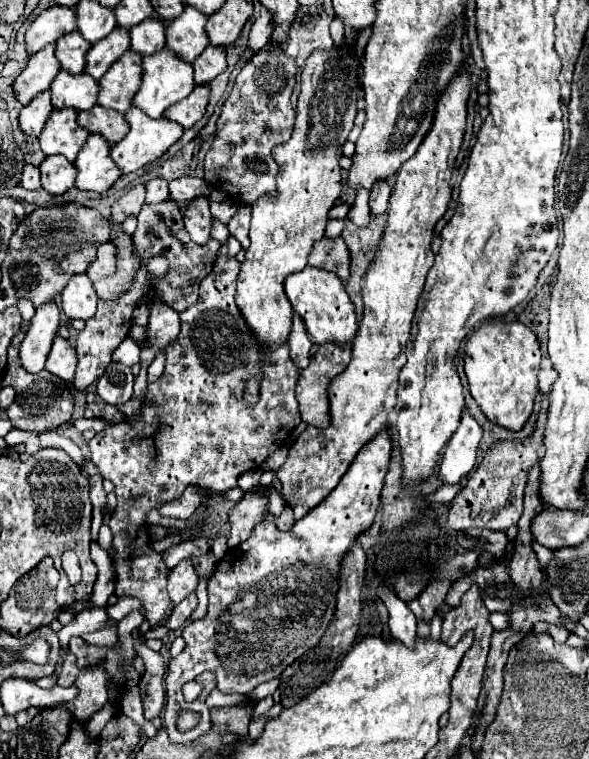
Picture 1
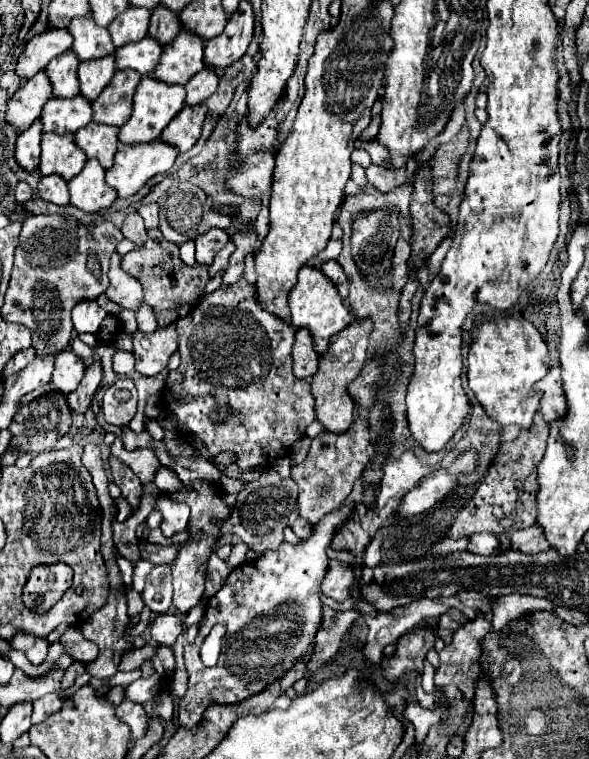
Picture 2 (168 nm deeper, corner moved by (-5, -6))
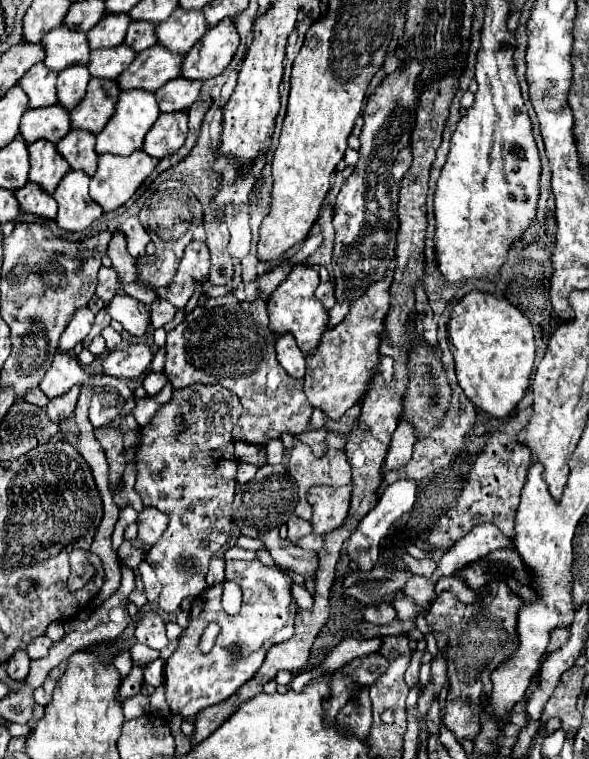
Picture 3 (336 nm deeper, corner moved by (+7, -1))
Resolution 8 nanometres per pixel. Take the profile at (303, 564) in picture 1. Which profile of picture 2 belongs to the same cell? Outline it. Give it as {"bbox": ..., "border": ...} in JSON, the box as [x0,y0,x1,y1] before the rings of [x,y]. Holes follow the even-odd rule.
{"bbox":[177,501,355,727],"border":[[[347,501],[335,513],[327,513],[313,525],[309,539],[297,545],[283,541],[279,549],[265,551],[263,557],[235,567],[221,591],[207,601],[205,623],[195,643],[187,645],[183,655],[189,687],[177,705],[181,727],[195,727],[209,703],[237,703],[261,693],[267,685],[291,671],[309,647],[315,645],[315,635],[323,623],[321,583],[327,575],[327,547],[335,533],[349,521],[355,505],[355,501]],[[217,623],[227,627],[223,649],[217,665],[205,669],[199,659],[199,647]]]}

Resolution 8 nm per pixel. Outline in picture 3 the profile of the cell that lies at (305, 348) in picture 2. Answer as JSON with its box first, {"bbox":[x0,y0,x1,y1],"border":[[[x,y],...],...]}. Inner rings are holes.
{"bbox":[277,334,305,378],"border":[[[283,334],[277,338],[277,360],[285,368],[285,372],[293,378],[305,376],[305,354],[297,348],[297,342],[291,334]]]}

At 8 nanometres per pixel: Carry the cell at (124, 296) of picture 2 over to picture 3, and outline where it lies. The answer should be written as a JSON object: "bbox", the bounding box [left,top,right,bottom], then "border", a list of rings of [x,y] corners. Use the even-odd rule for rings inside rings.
{"bbox":[109,296,151,336],"border":[[[115,296],[109,304],[109,314],[113,320],[121,322],[123,328],[133,334],[133,336],[145,336],[147,326],[151,324],[149,318],[149,310],[145,308],[145,304],[137,302],[131,296]]]}

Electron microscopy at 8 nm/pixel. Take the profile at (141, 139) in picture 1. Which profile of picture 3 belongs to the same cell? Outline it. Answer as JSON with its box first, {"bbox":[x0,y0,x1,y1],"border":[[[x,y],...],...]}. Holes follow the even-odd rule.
{"bbox":[89,150,157,212],"border":[[[143,150],[131,154],[131,158],[111,158],[111,154],[103,154],[103,158],[99,158],[99,168],[91,178],[89,196],[103,212],[113,212],[135,194],[157,162],[157,158],[143,154]]]}

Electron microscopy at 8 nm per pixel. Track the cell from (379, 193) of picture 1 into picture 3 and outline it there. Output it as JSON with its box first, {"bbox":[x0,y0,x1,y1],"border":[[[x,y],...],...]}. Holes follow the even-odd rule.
{"bbox":[393,146,413,182],"border":[[[409,146],[403,148],[403,150],[397,154],[397,160],[395,160],[395,166],[393,166],[393,178],[395,178],[397,182],[401,182],[403,174],[409,170],[411,160],[413,160],[413,156],[411,156],[411,148],[409,148]]]}

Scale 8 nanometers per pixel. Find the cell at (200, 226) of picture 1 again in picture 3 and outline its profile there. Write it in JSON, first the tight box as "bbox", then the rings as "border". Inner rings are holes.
{"bbox":[167,242,209,306],"border":[[[191,242],[185,248],[175,278],[167,286],[167,300],[175,306],[185,306],[195,288],[207,280],[209,274],[209,250],[203,242]]]}

